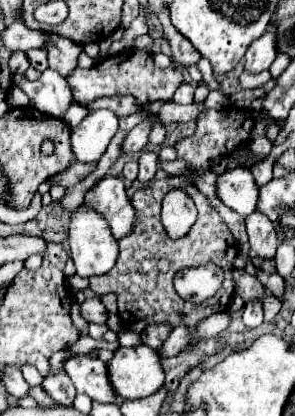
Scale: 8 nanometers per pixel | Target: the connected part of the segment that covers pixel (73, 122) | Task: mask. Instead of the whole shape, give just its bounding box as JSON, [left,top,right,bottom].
[62,103,88,127]

